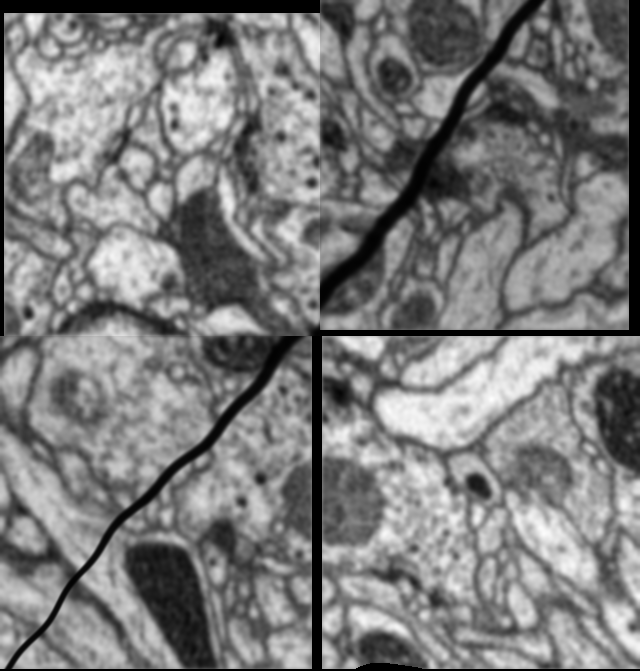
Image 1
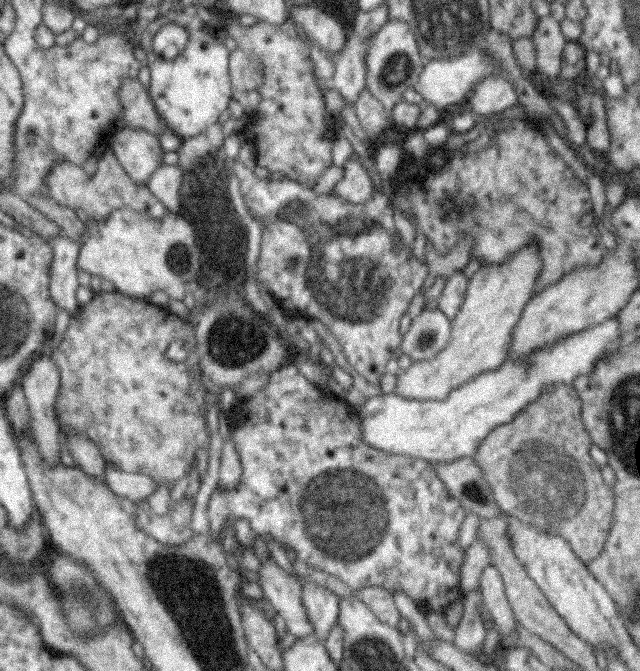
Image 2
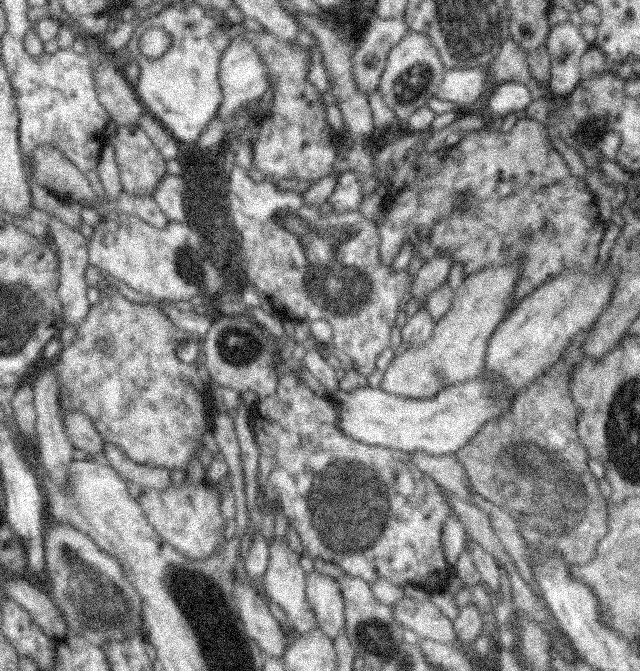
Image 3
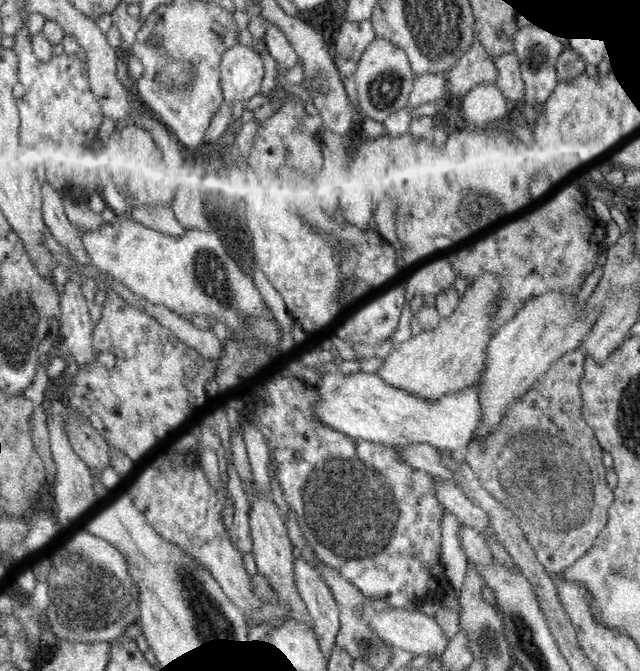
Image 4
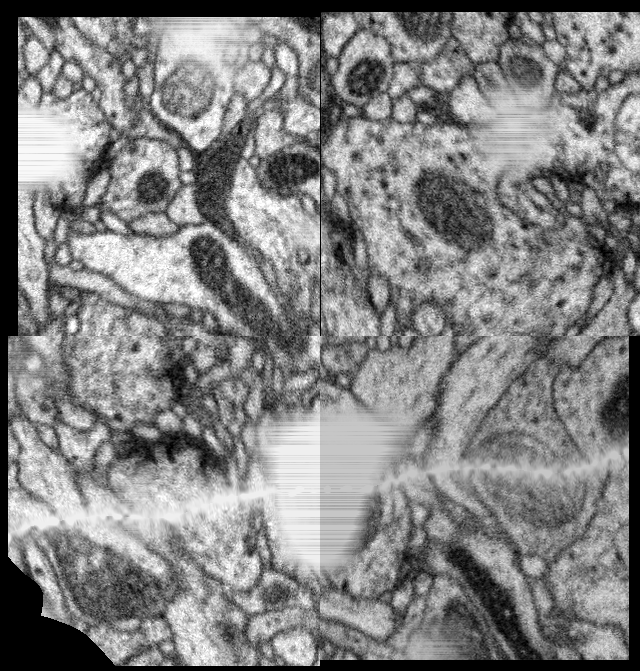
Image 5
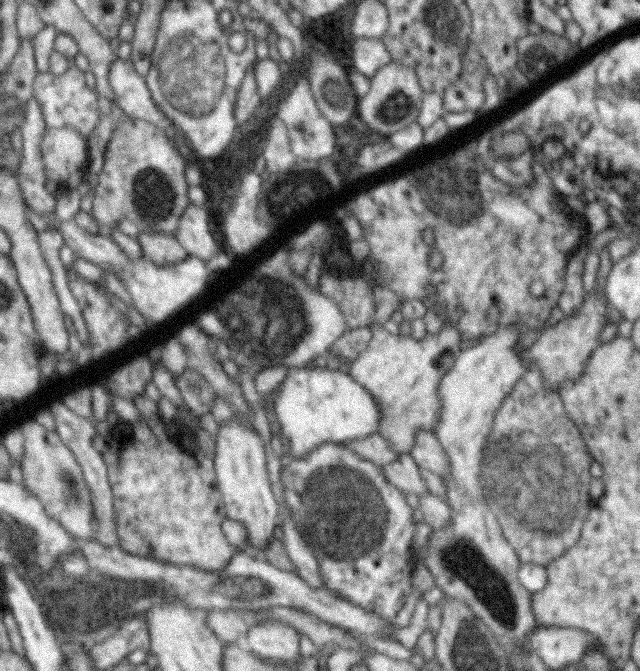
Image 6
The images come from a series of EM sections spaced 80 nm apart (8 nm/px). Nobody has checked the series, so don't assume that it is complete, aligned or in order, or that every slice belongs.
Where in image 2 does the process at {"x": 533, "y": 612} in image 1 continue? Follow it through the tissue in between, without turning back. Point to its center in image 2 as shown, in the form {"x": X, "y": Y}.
{"x": 495, "y": 597}

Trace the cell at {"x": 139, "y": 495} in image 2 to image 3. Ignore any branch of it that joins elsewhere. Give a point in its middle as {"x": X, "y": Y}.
{"x": 144, "y": 476}

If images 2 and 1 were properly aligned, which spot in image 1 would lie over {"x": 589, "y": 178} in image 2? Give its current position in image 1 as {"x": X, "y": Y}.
{"x": 556, "y": 158}

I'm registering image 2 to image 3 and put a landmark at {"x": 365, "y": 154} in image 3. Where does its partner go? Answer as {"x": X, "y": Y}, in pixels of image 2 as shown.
{"x": 357, "y": 148}

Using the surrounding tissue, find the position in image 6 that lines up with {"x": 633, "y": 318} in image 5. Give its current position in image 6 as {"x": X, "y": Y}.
{"x": 618, "y": 292}

